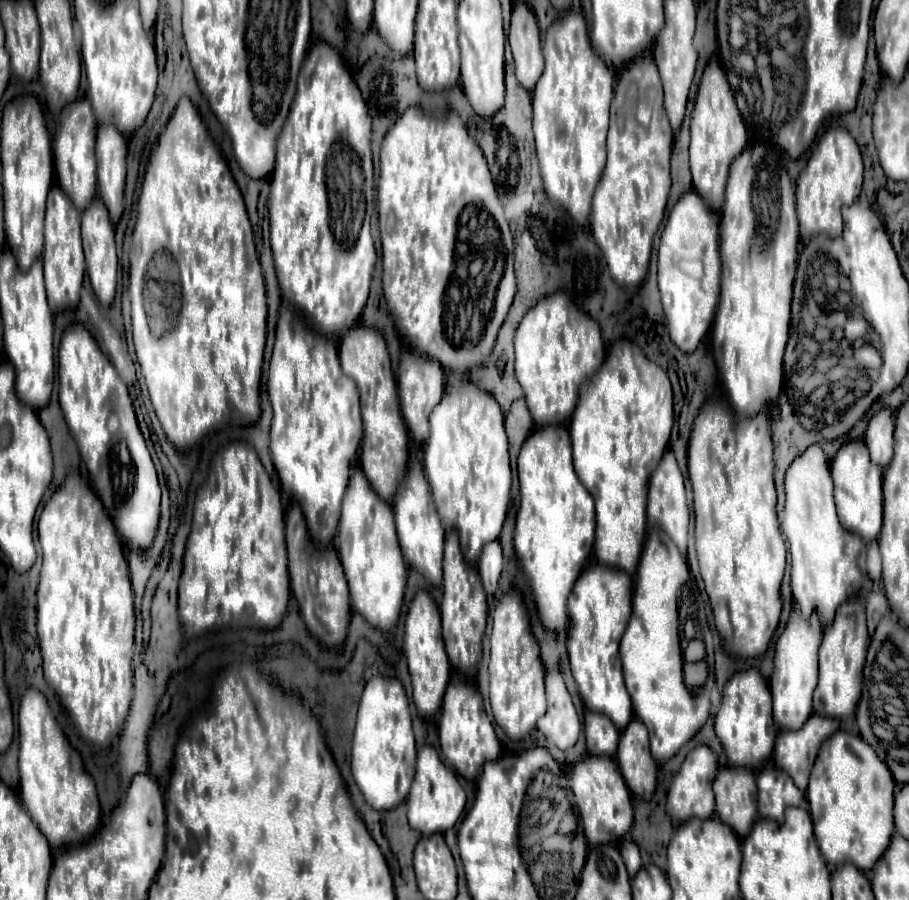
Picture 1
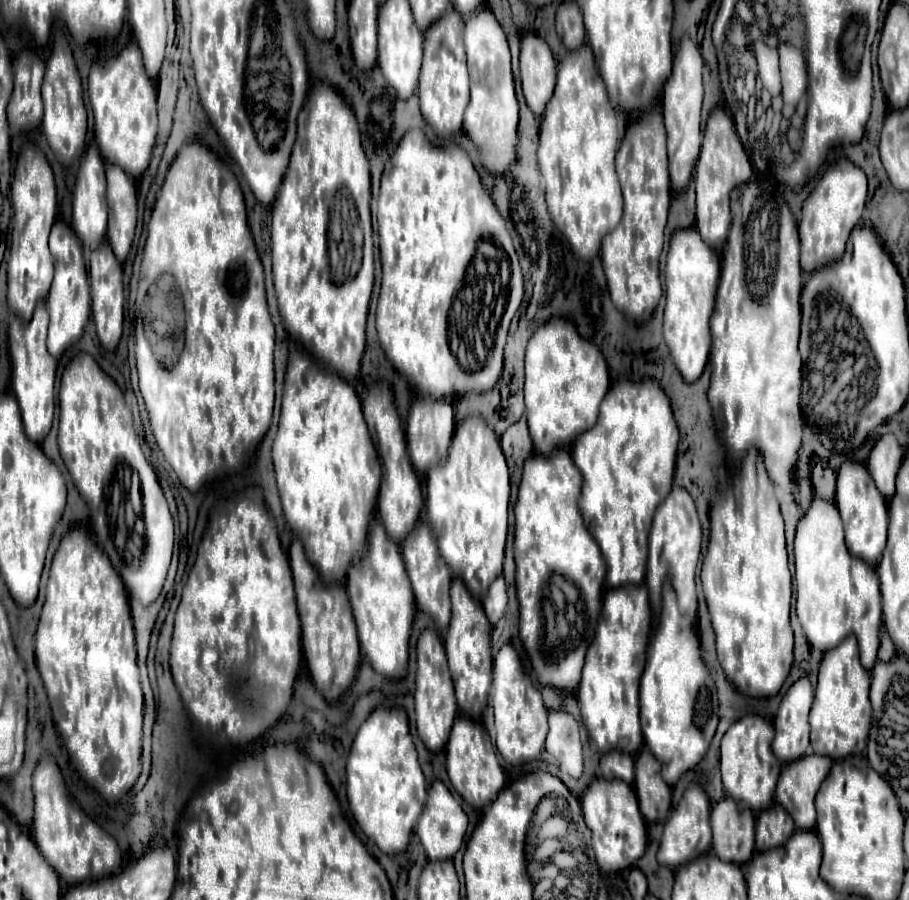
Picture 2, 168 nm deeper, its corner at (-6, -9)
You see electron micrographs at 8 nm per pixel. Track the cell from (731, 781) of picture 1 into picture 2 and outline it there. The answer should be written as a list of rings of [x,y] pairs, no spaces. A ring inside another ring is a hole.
[[[726,797],[712,807],[712,853],[728,863],[742,865],[754,855],[754,813],[738,811],[734,799]]]

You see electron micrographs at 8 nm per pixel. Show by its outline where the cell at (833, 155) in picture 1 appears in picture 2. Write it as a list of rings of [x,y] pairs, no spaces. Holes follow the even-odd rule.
[[[840,159],[834,167],[830,167],[822,175],[810,197],[804,201],[802,219],[798,221],[800,249],[802,249],[800,265],[804,273],[814,273],[816,269],[834,263],[842,257],[850,231],[862,219],[866,191],[868,191],[868,183],[864,171],[846,159]]]

